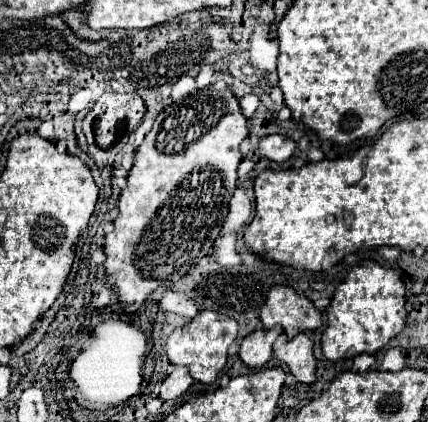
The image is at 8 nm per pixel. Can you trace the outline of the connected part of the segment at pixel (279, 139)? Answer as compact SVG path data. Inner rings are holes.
M264 135L260 139L260 153L262 157L270 159L270 161L286 161L294 149L296 149L296 143L286 137L286 135Z

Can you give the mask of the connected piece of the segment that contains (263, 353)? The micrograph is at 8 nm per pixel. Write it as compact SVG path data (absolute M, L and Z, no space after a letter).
M280 327L274 329L260 329L244 337L240 345L240 359L248 367L262 367L272 357L272 343L282 333Z

